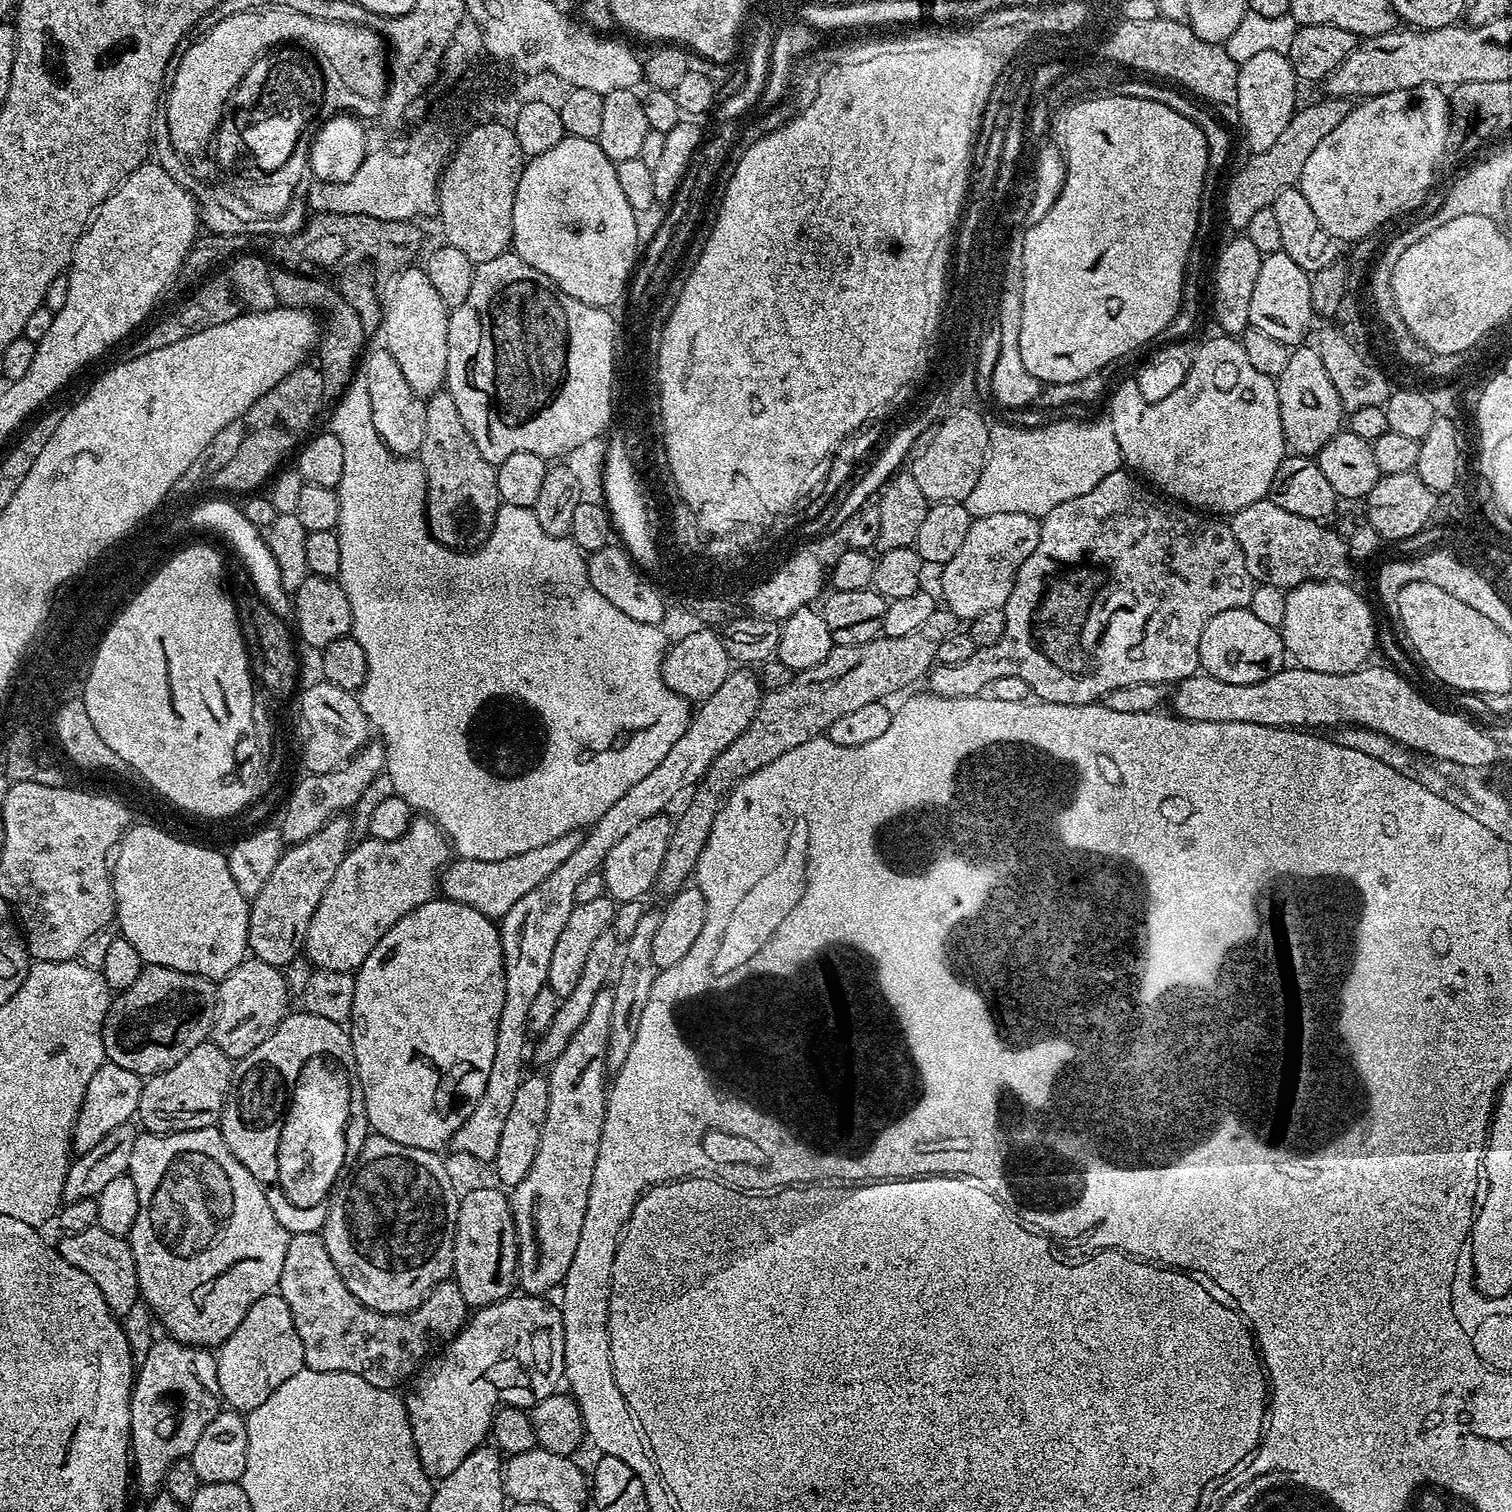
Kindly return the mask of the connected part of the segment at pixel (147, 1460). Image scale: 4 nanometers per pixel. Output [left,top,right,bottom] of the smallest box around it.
[130,1339,222,1494]

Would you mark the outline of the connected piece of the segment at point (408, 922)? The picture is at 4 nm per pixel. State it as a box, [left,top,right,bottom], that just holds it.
[350,898,506,1152]

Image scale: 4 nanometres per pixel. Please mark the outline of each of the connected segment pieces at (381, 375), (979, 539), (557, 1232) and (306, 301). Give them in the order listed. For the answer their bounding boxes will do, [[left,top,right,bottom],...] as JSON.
[[362,346,426,457],[940,514,1040,622],[510,990,614,1294],[270,266,368,404]]

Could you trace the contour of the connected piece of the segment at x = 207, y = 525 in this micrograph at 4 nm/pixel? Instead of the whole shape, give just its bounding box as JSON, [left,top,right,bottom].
[182,498,294,618]

